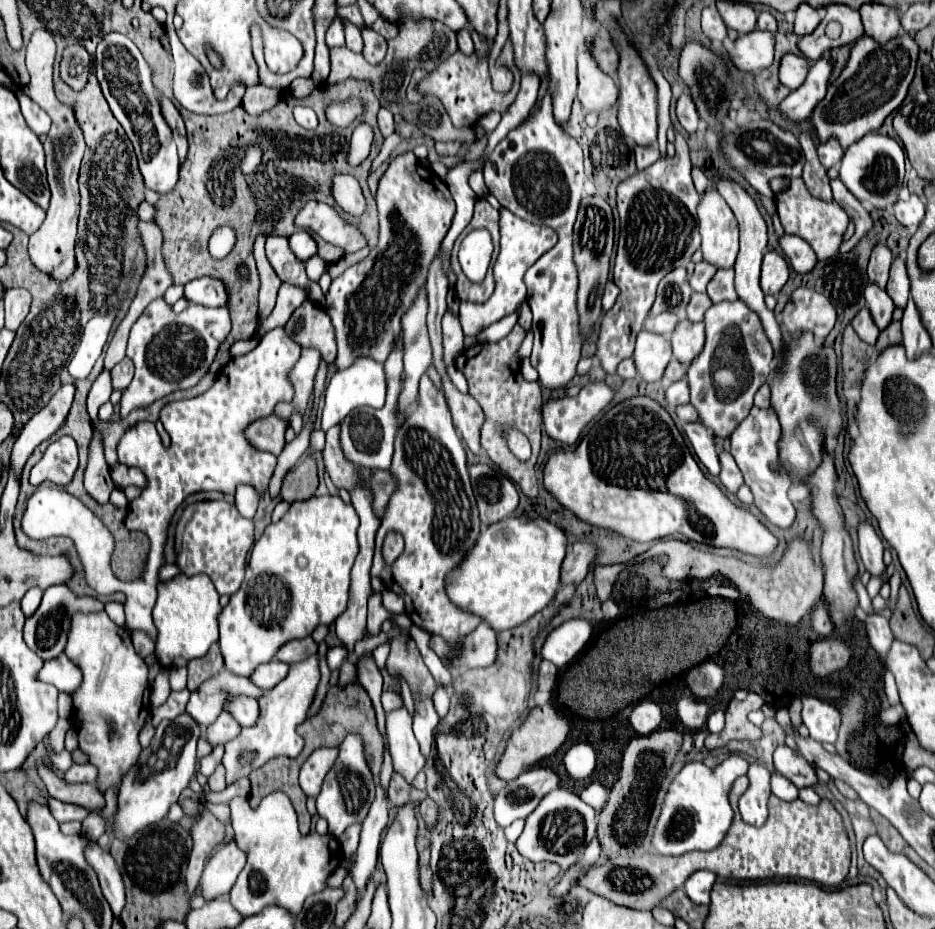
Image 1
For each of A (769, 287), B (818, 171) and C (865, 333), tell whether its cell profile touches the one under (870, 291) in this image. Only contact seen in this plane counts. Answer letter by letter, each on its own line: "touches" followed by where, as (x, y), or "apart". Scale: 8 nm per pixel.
A: apart
B: apart
C: touches (873, 318)

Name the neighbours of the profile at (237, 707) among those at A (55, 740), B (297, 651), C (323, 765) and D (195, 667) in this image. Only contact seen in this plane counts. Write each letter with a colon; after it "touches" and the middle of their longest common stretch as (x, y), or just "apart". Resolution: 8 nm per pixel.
A: apart
B: apart
C: apart
D: apart

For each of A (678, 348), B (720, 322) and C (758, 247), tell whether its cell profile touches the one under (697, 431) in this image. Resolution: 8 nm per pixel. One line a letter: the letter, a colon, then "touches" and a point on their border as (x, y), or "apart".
A: apart
B: touches (707, 429)
C: apart

